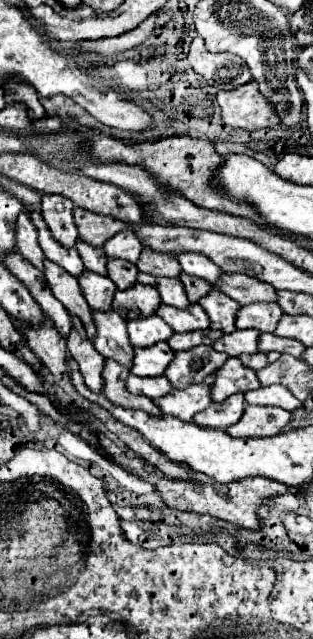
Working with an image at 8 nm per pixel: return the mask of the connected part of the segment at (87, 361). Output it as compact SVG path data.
M72 315L72 333L68 335L68 353L78 361L80 373L84 377L84 383L90 391L100 393L102 391L102 369L104 369L104 357L94 349L92 341L88 341L84 325L78 321L78 317Z

